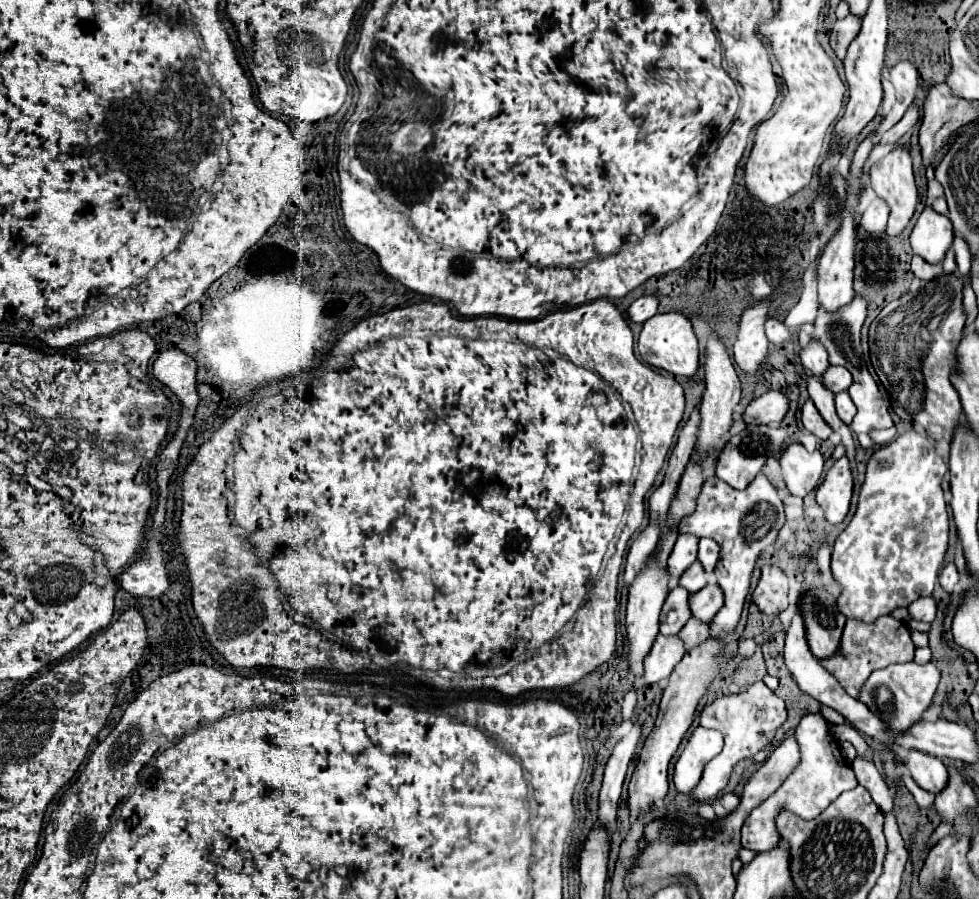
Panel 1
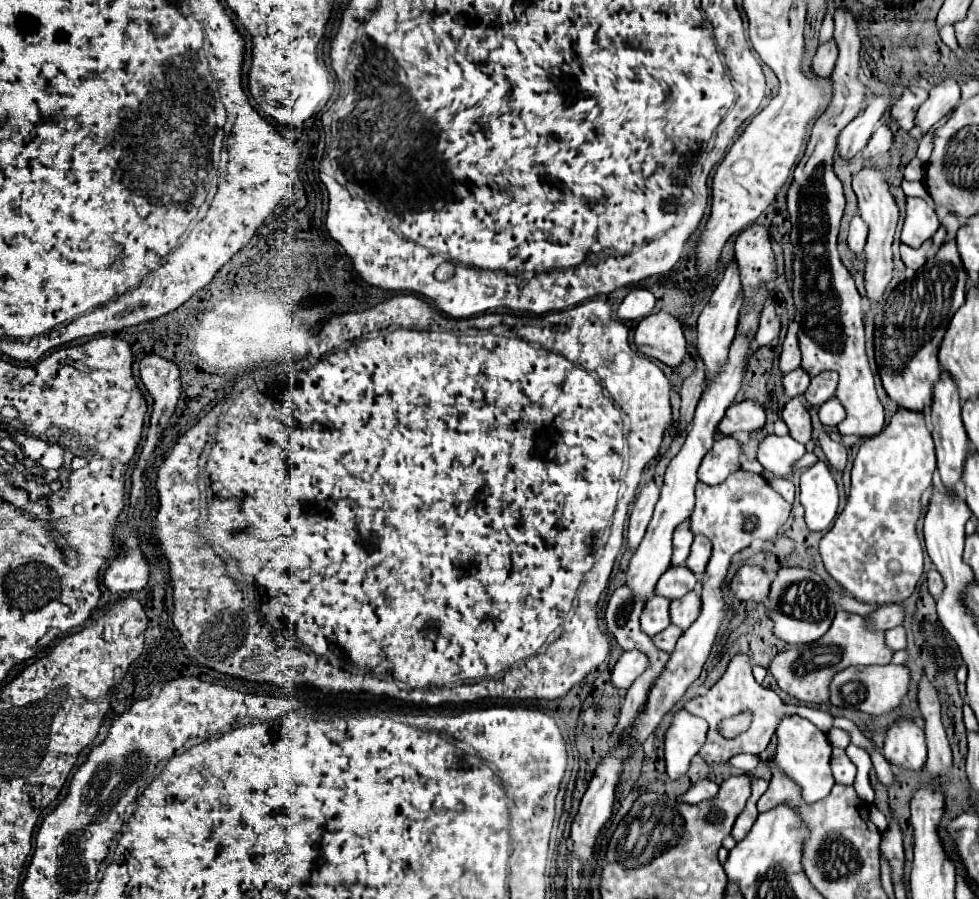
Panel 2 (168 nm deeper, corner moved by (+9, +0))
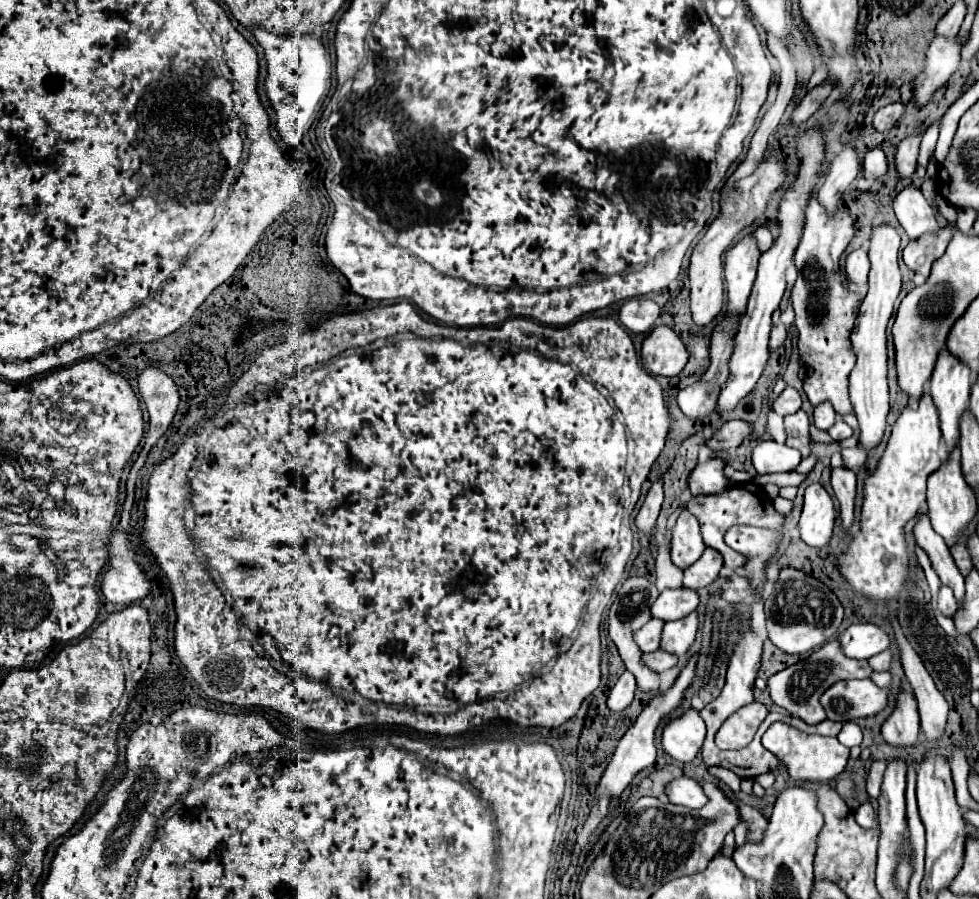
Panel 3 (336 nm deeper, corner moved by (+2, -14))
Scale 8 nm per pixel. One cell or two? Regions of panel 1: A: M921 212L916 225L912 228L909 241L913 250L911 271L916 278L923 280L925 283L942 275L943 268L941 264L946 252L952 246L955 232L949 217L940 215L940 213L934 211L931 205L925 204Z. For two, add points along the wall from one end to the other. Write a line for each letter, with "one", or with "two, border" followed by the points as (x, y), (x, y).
A: two, border (913, 254), (918, 254), (930, 263), (941, 263)

